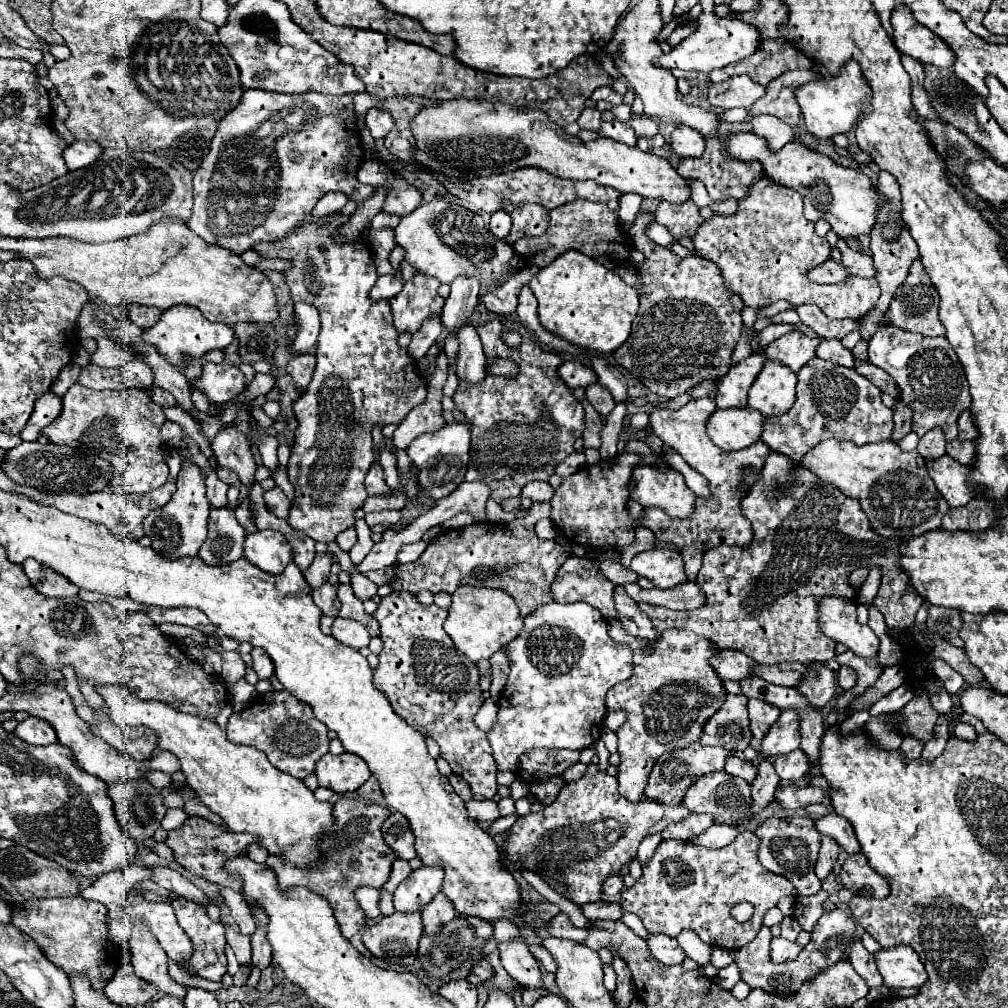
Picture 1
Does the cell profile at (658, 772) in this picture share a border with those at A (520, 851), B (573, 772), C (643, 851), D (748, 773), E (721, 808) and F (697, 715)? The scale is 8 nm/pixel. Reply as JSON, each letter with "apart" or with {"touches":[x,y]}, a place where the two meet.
{"A":{"touches":[662,802]},"B":"apart","C":"apart","D":{"touches":[726,761]},"E":{"touches":[697,780]},"F":{"touches":[661,755]}}

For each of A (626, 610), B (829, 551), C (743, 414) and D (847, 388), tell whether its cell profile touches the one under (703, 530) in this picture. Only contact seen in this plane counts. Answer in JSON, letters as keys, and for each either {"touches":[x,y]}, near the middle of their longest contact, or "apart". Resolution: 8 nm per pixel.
{"A":"apart","B":{"touches":[751,527]},"C":{"touches":[720,447]},"D":{"touches":[765,444]}}

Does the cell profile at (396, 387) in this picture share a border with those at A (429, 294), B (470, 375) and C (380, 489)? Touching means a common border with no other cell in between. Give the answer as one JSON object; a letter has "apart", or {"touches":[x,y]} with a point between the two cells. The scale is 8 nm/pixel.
{"A":{"touches":[392,317]},"B":"apart","C":{"touches":[364,479]}}

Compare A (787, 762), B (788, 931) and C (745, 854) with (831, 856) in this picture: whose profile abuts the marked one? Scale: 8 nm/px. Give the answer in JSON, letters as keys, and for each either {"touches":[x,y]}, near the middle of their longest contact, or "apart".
{"A":"apart","B":"apart","C":"apart"}

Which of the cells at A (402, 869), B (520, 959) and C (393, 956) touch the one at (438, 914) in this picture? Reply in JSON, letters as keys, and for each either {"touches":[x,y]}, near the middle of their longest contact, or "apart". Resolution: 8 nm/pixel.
{"A":"apart","B":"apart","C":{"touches":[421,923]}}

